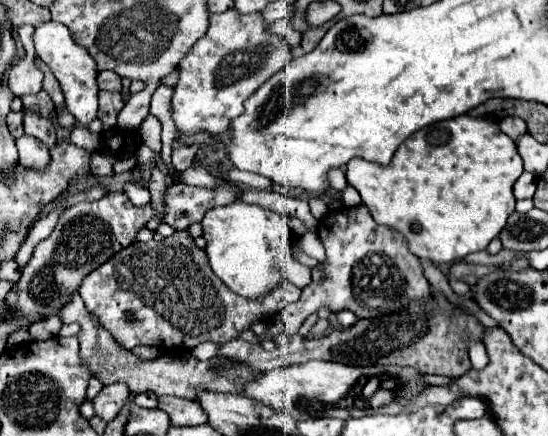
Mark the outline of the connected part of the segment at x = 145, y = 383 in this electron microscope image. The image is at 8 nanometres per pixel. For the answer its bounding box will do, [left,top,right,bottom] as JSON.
[58,294,258,400]

